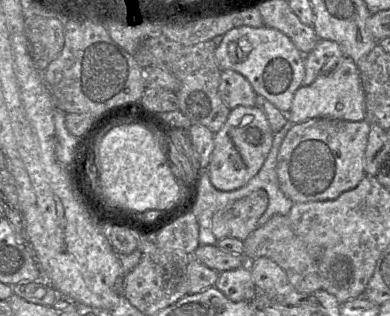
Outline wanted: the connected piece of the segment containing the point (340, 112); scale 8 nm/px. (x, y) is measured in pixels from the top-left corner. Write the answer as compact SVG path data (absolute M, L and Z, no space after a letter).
M344 56L331 70L321 73L310 85L300 86L287 113L292 124L312 118L333 118L344 121L365 120L365 97L356 63Z

